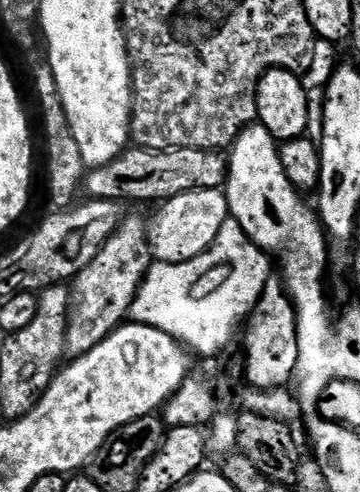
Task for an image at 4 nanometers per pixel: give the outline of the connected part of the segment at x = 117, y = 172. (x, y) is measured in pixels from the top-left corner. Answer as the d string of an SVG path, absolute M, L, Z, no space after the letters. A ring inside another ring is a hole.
M129 146L117 159L101 167L88 167L86 171L86 193L88 199L105 199L127 204L127 199L136 203L152 203L173 199L182 193L202 189L221 190L228 181L228 155L224 151L207 151L189 147L171 147L168 151L152 151L149 147Z

